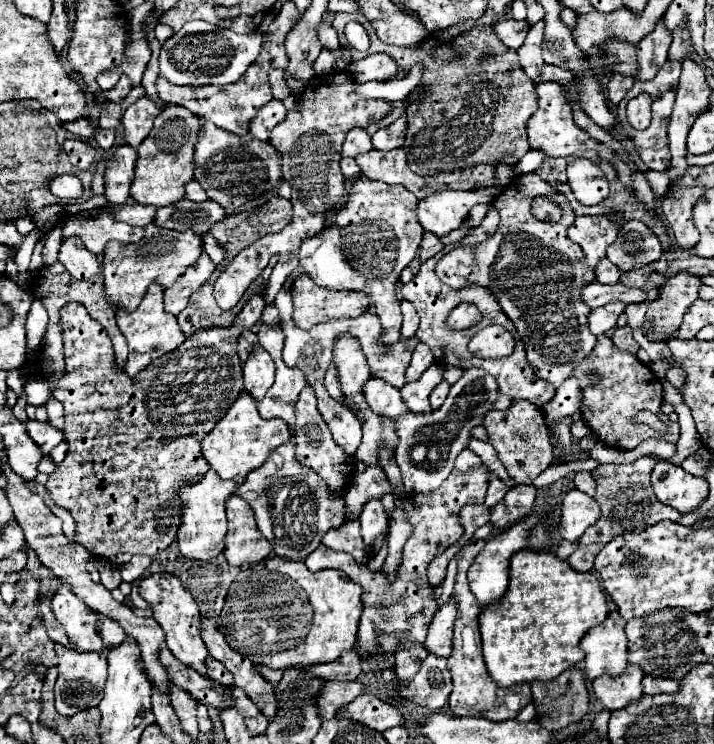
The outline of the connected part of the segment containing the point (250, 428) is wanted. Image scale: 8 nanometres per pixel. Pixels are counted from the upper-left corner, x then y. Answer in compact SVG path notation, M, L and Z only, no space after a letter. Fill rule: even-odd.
M241 392L227 410L227 414L205 436L205 440L201 442L201 452L209 462L209 466L215 468L215 472L219 472L221 478L235 480L237 484L241 484L247 472L261 466L267 460L267 454L275 446L287 442L287 438L289 438L287 422L283 422L281 418L271 420L261 418L261 414L257 412L257 400L251 398L251 394Z

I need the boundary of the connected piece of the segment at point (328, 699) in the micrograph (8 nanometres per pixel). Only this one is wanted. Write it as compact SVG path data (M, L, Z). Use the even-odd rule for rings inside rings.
M345 680L345 682L327 682L323 688L323 698L319 698L319 714L323 718L333 718L343 706L353 702L357 696L365 692L365 684L359 680Z

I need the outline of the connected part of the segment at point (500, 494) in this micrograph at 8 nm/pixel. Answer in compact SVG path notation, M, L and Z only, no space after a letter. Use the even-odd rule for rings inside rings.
M489 472L489 490L487 490L487 498L485 498L485 504L491 508L495 506L497 502L501 502L505 498L505 494L509 492L509 486L495 476L495 472Z

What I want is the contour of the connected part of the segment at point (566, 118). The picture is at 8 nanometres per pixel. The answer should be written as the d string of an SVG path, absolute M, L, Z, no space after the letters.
M557 82L537 84L537 96L539 96L539 108L527 122L527 136L531 148L543 150L547 156L575 156L585 150L595 150L595 146L599 146L597 140L593 140L585 130L581 130L575 124L571 104L567 102L563 88Z

